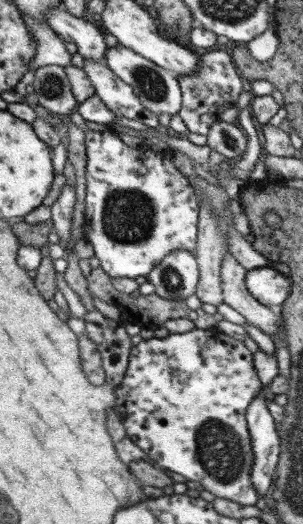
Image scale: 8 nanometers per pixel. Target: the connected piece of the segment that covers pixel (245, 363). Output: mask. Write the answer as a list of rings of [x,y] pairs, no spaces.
[[[214,327],[211,329],[194,328],[191,331],[186,331],[186,333],[168,334],[166,337],[160,339],[154,336],[151,339],[144,339],[130,349],[123,379],[118,386],[112,388],[112,392],[115,394],[115,404],[112,406],[113,411],[117,414],[124,426],[125,434],[130,439],[130,442],[152,458],[157,465],[174,473],[178,473],[178,475],[182,475],[188,481],[195,481],[214,496],[244,506],[254,505],[257,495],[249,479],[254,454],[252,454],[250,436],[245,422],[246,408],[260,390],[260,381],[258,381],[252,367],[254,356],[246,349],[242,342],[225,336]]]

